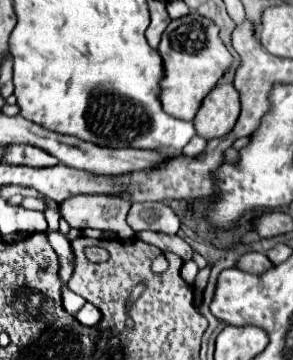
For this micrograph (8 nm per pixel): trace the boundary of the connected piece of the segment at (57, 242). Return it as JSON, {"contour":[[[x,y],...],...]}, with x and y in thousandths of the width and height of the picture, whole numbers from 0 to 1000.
{"contour":[[[246,633],[229,653],[218,653],[212,642],[150,642],[164,675],[177,681],[177,692],[198,703],[205,714],[205,764],[218,769],[218,786],[239,775],[246,764],[246,736],[239,736],[239,667],[242,661],[263,661],[287,656],[283,644],[270,636]]]}

